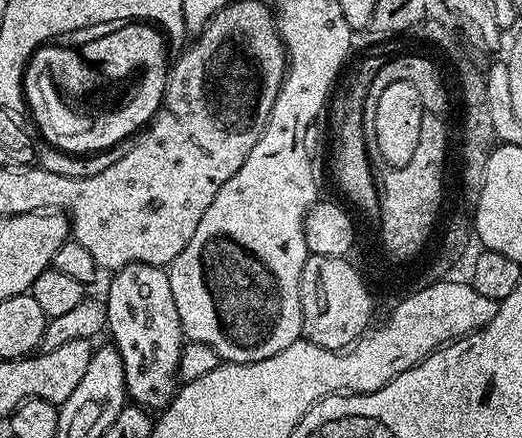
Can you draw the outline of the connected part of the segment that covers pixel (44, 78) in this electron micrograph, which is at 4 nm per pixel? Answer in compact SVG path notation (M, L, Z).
M124 22L119 26L113 27L105 36L100 36L97 40L88 40L81 48L63 48L63 43L53 42L45 44L38 49L28 60L28 65L24 67L24 102L27 111L32 111L32 120L36 123L35 131L44 135L43 139L51 144L53 148L60 149L61 152L69 154L100 154L105 150L112 150L119 140L127 138L131 132L139 133L160 111L164 103L164 87L168 81L170 71L170 56L168 60L168 48L164 45L164 36L159 27L147 22Z

